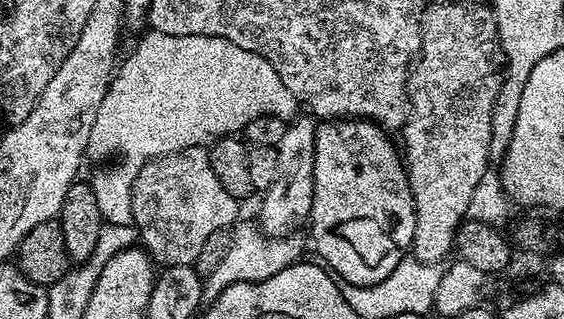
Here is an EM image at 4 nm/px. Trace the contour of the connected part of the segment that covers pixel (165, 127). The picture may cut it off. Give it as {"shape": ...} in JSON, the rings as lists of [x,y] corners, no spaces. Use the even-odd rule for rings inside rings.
{"shape":[[[150,30],[137,40],[137,48],[129,56],[120,60],[103,105],[95,113],[95,125],[91,125],[88,158],[109,159],[116,153],[121,160],[117,167],[105,167],[91,178],[95,193],[95,202],[99,204],[99,213],[106,224],[113,227],[133,227],[133,182],[142,167],[150,159],[159,155],[170,155],[188,147],[212,144],[214,139],[236,136],[248,123],[270,115],[273,119],[292,121],[298,118],[297,98],[283,85],[279,73],[259,53],[239,49],[231,41],[214,35],[172,35],[162,31]]]}

